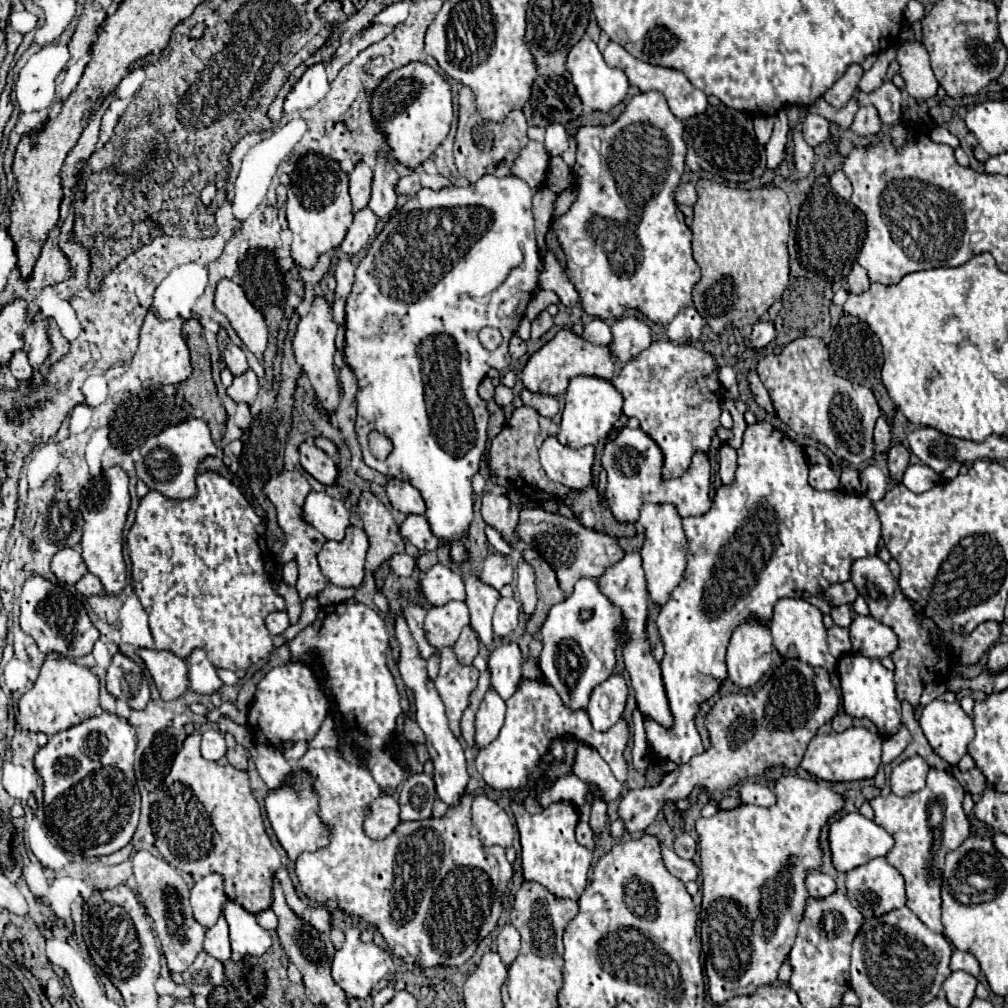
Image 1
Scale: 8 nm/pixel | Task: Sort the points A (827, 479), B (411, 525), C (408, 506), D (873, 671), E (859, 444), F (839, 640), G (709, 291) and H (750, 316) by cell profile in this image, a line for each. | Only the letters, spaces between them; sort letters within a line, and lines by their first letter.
A
B
C
D
E
F
G H

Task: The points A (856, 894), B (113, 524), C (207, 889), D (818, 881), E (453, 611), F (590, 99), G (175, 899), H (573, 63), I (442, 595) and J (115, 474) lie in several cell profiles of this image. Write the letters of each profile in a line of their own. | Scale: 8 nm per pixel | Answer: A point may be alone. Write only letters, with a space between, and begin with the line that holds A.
A
B J
C
D
E
F H
G
I

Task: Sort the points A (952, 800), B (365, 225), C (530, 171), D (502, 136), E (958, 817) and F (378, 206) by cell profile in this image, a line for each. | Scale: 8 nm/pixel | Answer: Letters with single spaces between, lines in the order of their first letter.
A E
B
C
D
F

